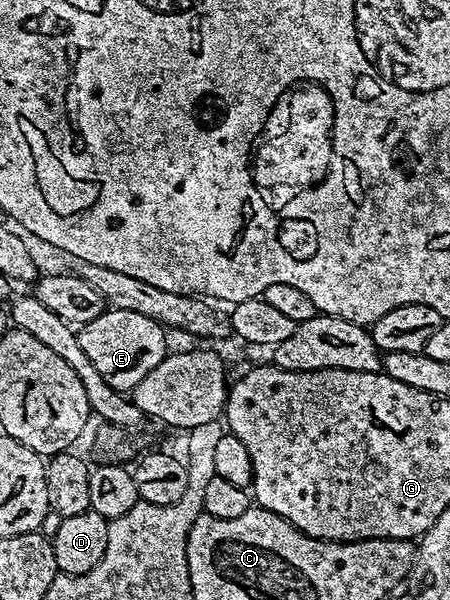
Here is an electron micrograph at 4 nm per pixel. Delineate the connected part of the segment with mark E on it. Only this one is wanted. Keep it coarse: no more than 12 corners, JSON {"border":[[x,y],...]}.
{"border":[[111,308],[77,331],[84,356],[133,392],[168,353],[166,326]]}

